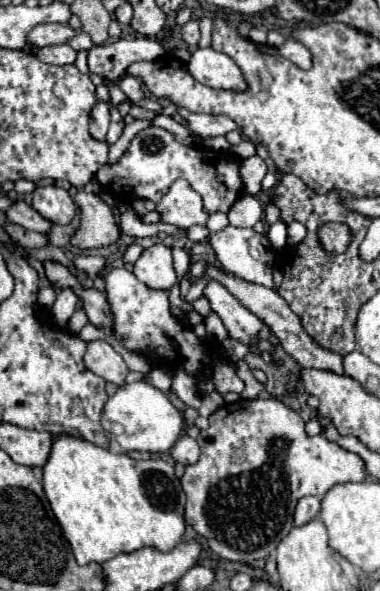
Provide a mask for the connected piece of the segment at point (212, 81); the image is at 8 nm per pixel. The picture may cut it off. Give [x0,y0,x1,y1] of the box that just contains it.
[187,48,247,92]

